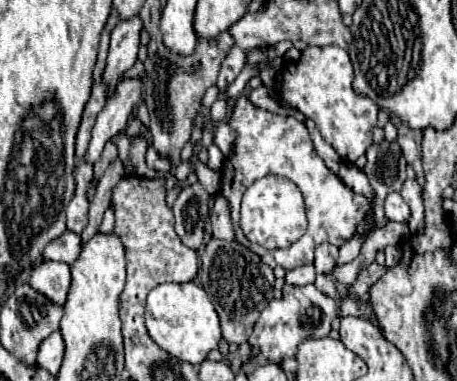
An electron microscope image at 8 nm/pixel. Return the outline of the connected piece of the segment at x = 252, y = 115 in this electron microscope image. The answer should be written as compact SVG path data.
M242 96L236 100L228 124L236 130L236 140L234 140L234 156L226 158L224 166L222 166L220 192L226 198L230 196L232 224L238 226L238 222L240 222L240 202L242 202L244 190L254 180L258 180L266 174L278 174L278 176L290 178L300 188L304 202L306 202L306 214L308 214L306 234L298 242L294 242L290 248L264 250L258 244L250 244L242 232L236 232L236 240L240 244L246 244L270 268L280 264L282 268L292 270L296 266L310 264L314 260L316 244L330 242L334 246L342 246L346 240L350 240L354 236L356 224L366 216L370 204L368 204L366 196L356 194L352 188L344 186L342 180L326 168L326 164L314 150L314 144L310 140L310 134L308 134L304 122L296 120L294 116L278 116L268 110L256 108L246 96Z

